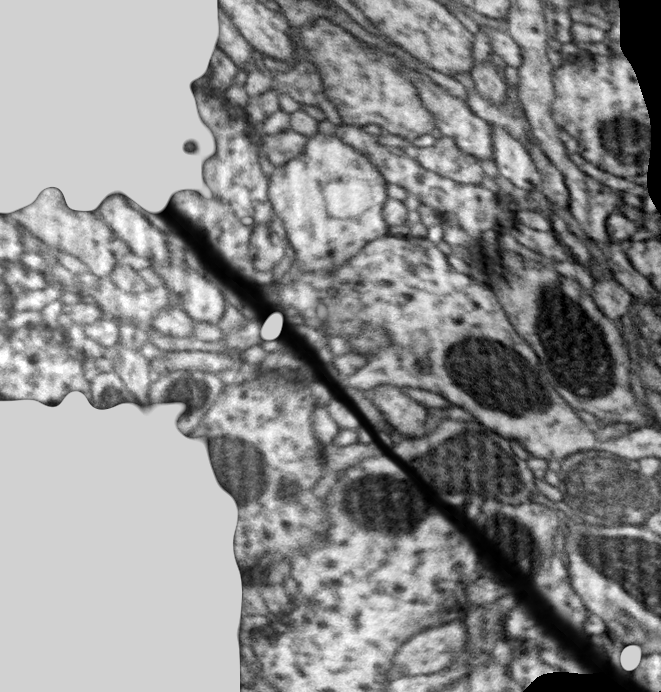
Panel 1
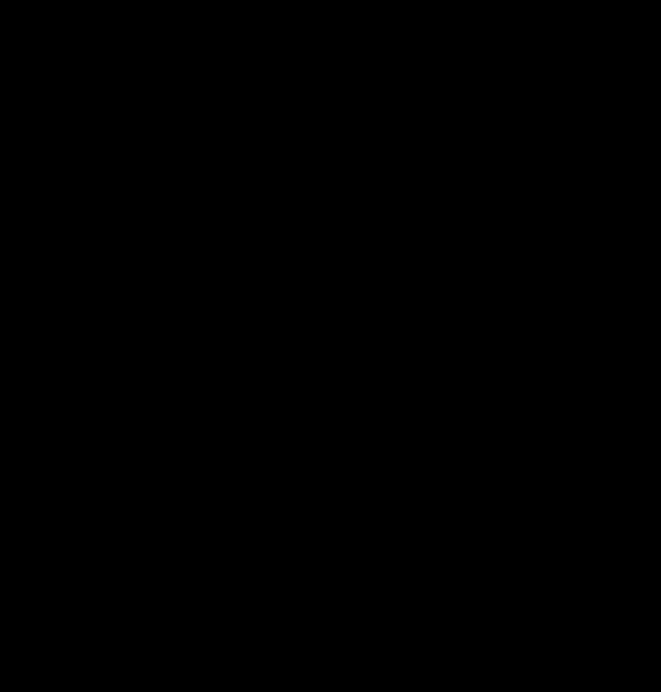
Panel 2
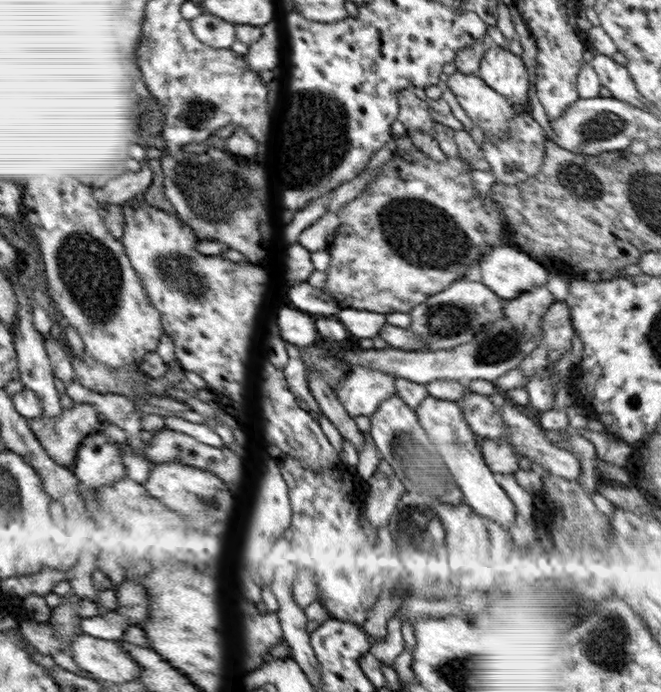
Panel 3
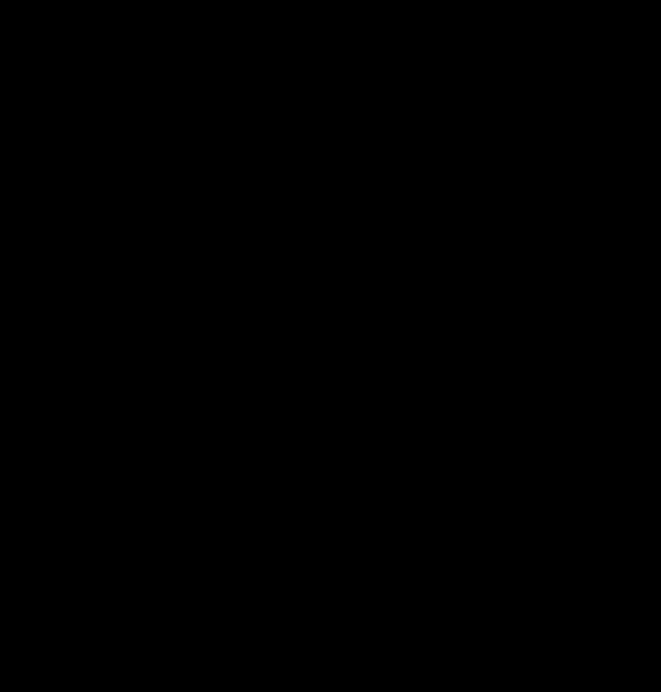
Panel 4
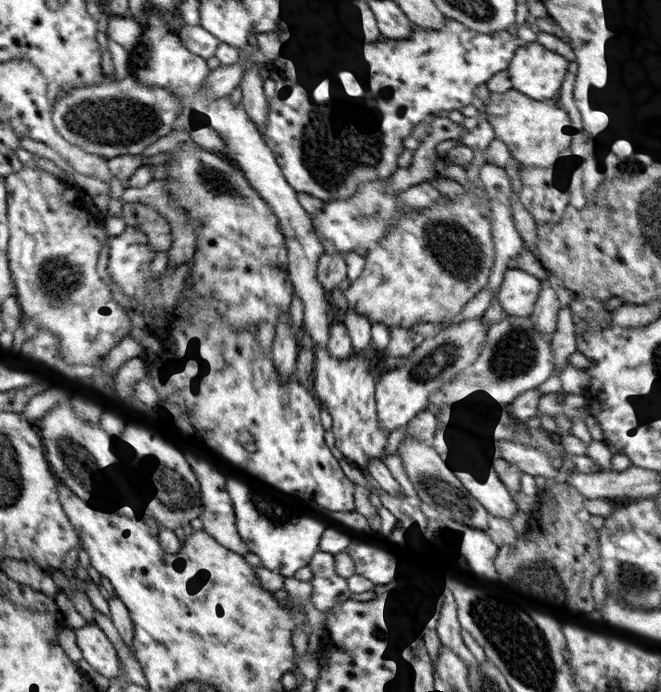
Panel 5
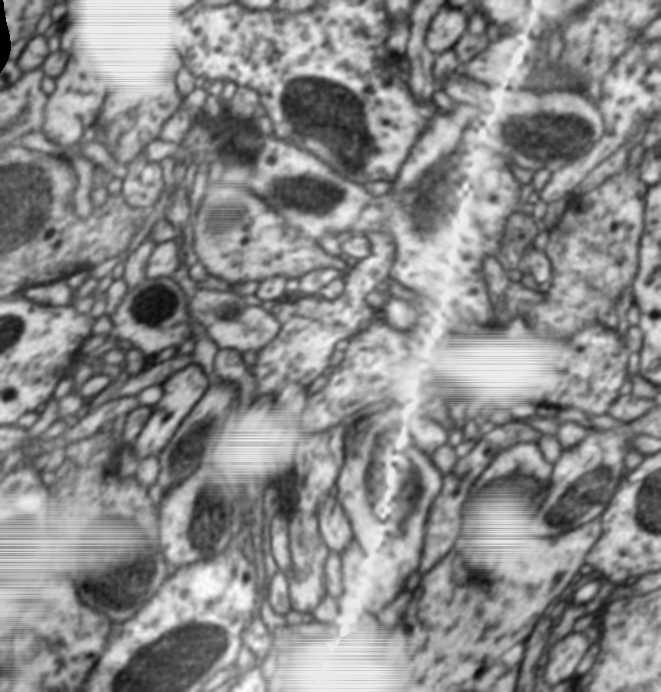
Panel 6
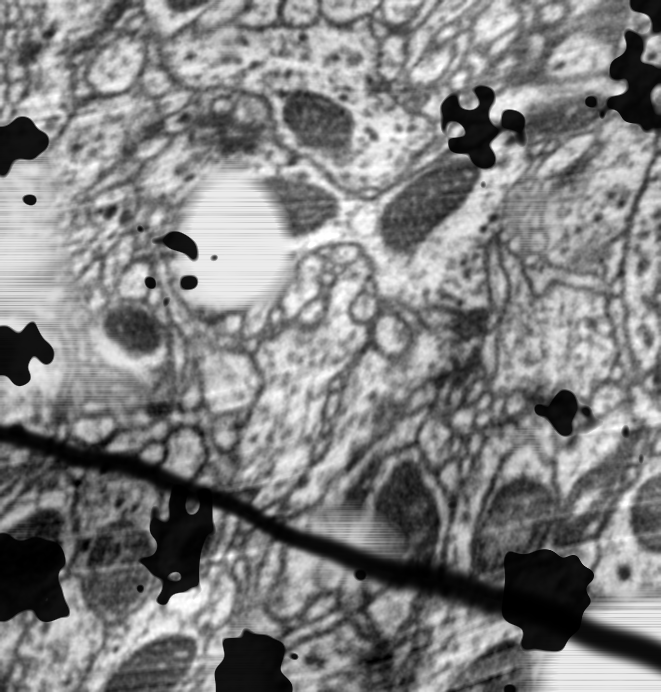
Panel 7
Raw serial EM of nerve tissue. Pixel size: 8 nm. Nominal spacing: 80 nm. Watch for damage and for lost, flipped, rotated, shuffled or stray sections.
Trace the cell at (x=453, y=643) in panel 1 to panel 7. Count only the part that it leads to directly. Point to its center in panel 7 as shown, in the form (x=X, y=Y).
(x=301, y=5)

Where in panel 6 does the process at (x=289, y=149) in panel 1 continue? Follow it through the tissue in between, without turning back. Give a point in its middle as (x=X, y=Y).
(x=334, y=527)

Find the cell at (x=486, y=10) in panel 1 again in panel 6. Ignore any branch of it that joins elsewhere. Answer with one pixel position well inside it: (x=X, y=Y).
(x=565, y=655)

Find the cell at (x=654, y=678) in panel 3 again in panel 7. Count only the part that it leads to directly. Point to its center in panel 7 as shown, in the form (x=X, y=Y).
(x=58, y=651)

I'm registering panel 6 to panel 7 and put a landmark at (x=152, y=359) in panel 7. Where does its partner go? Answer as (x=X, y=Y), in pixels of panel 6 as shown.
(x=164, y=319)

